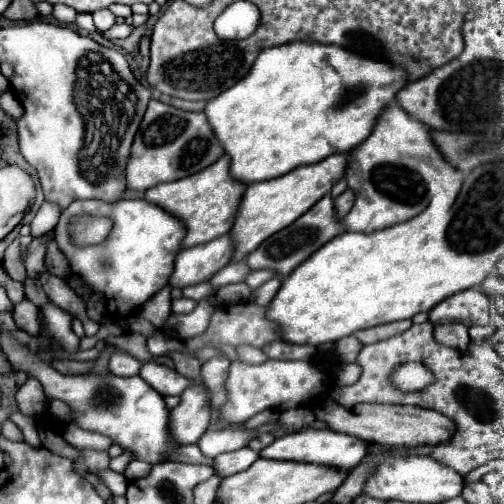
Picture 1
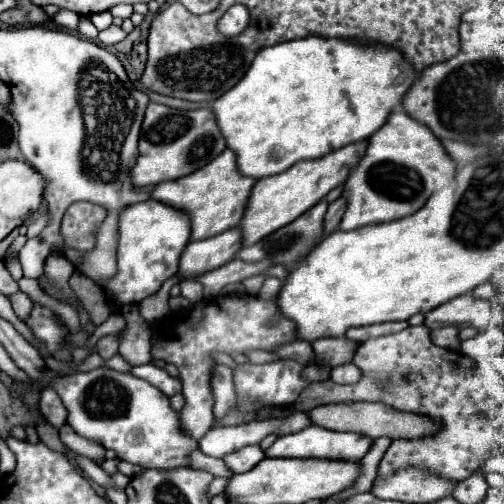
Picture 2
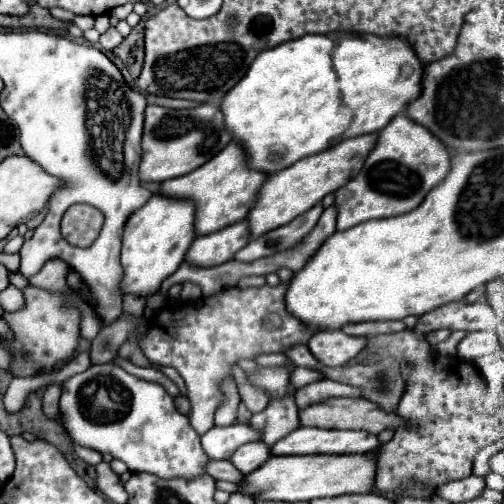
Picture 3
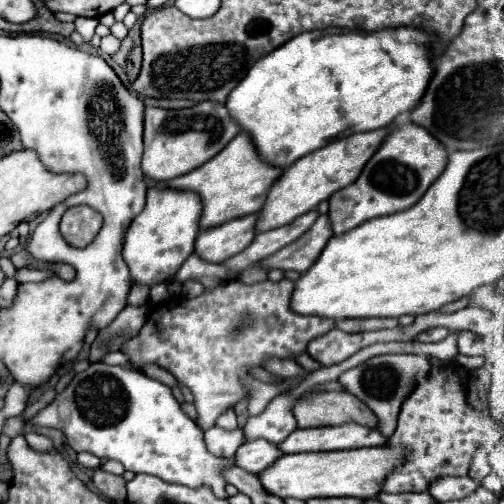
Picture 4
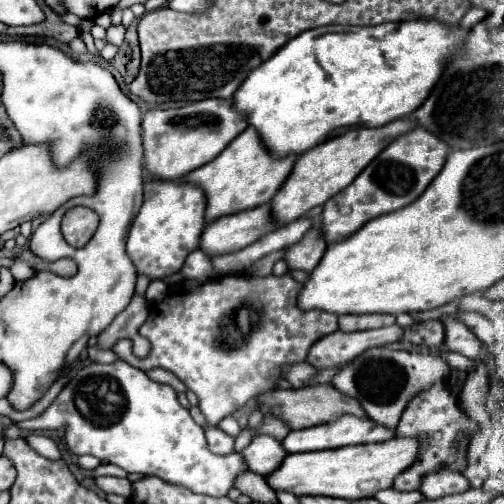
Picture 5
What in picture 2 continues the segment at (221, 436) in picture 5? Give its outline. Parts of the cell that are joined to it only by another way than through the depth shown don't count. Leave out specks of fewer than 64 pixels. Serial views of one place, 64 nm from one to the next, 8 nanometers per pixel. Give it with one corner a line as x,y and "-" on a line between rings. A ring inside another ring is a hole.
294,412
278,420
252,420
238,426
214,426
200,440
200,450
212,458
224,458
246,444
260,444
268,434
292,434
310,426
306,412

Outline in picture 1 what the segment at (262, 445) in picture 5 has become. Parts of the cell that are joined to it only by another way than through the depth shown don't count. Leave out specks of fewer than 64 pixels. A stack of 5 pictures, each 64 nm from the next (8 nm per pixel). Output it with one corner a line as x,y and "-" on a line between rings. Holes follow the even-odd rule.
240,448
236,452
226,452
226,454
220,454
216,456
216,474
226,478
226,476
232,476
232,474
238,474
246,468
250,468
252,462
256,462
260,458
260,452
252,450
252,448

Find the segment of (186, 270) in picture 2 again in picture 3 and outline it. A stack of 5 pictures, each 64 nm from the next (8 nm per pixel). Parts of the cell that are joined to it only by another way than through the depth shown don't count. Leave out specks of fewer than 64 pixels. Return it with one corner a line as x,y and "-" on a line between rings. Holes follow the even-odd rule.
242,220
218,232
198,236
186,254
186,262
192,262
196,266
218,266
232,260
234,254
242,250
248,242
248,220

